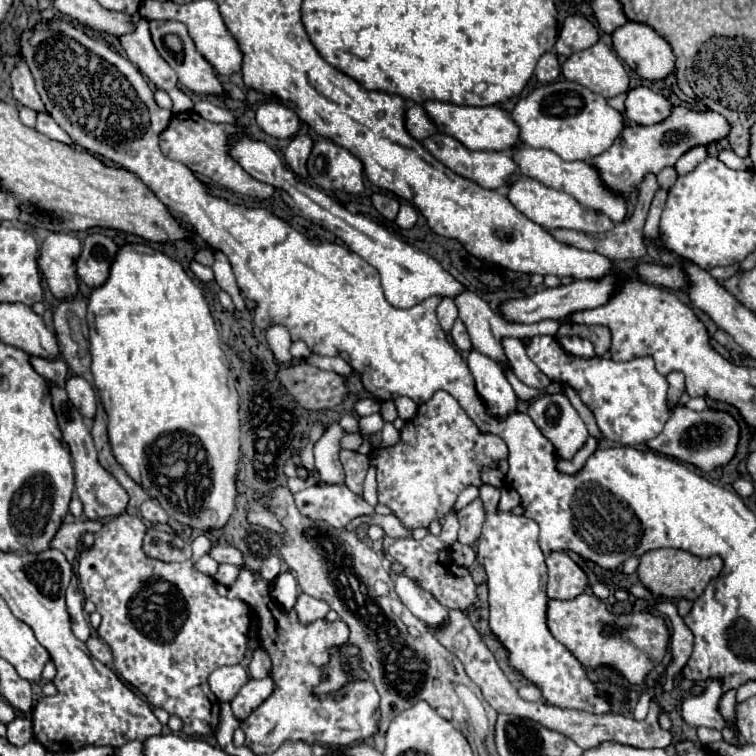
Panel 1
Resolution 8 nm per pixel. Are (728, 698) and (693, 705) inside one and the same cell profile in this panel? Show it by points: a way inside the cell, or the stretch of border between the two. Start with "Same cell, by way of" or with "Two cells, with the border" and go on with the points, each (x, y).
Two cells, with the border (723, 691), (722, 696), (720, 697), (720, 699), (718, 699), (718, 711), (721, 713), (722, 719), (725, 719), (728, 723)

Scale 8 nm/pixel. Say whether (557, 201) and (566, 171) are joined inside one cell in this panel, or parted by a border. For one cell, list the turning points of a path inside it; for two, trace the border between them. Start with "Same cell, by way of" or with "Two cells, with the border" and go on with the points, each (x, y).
Two cells, with the border (517, 174), (538, 180), (541, 184), (549, 186), (549, 188), (566, 192), (569, 196), (573, 196), (583, 208), (602, 212), (615, 223)

